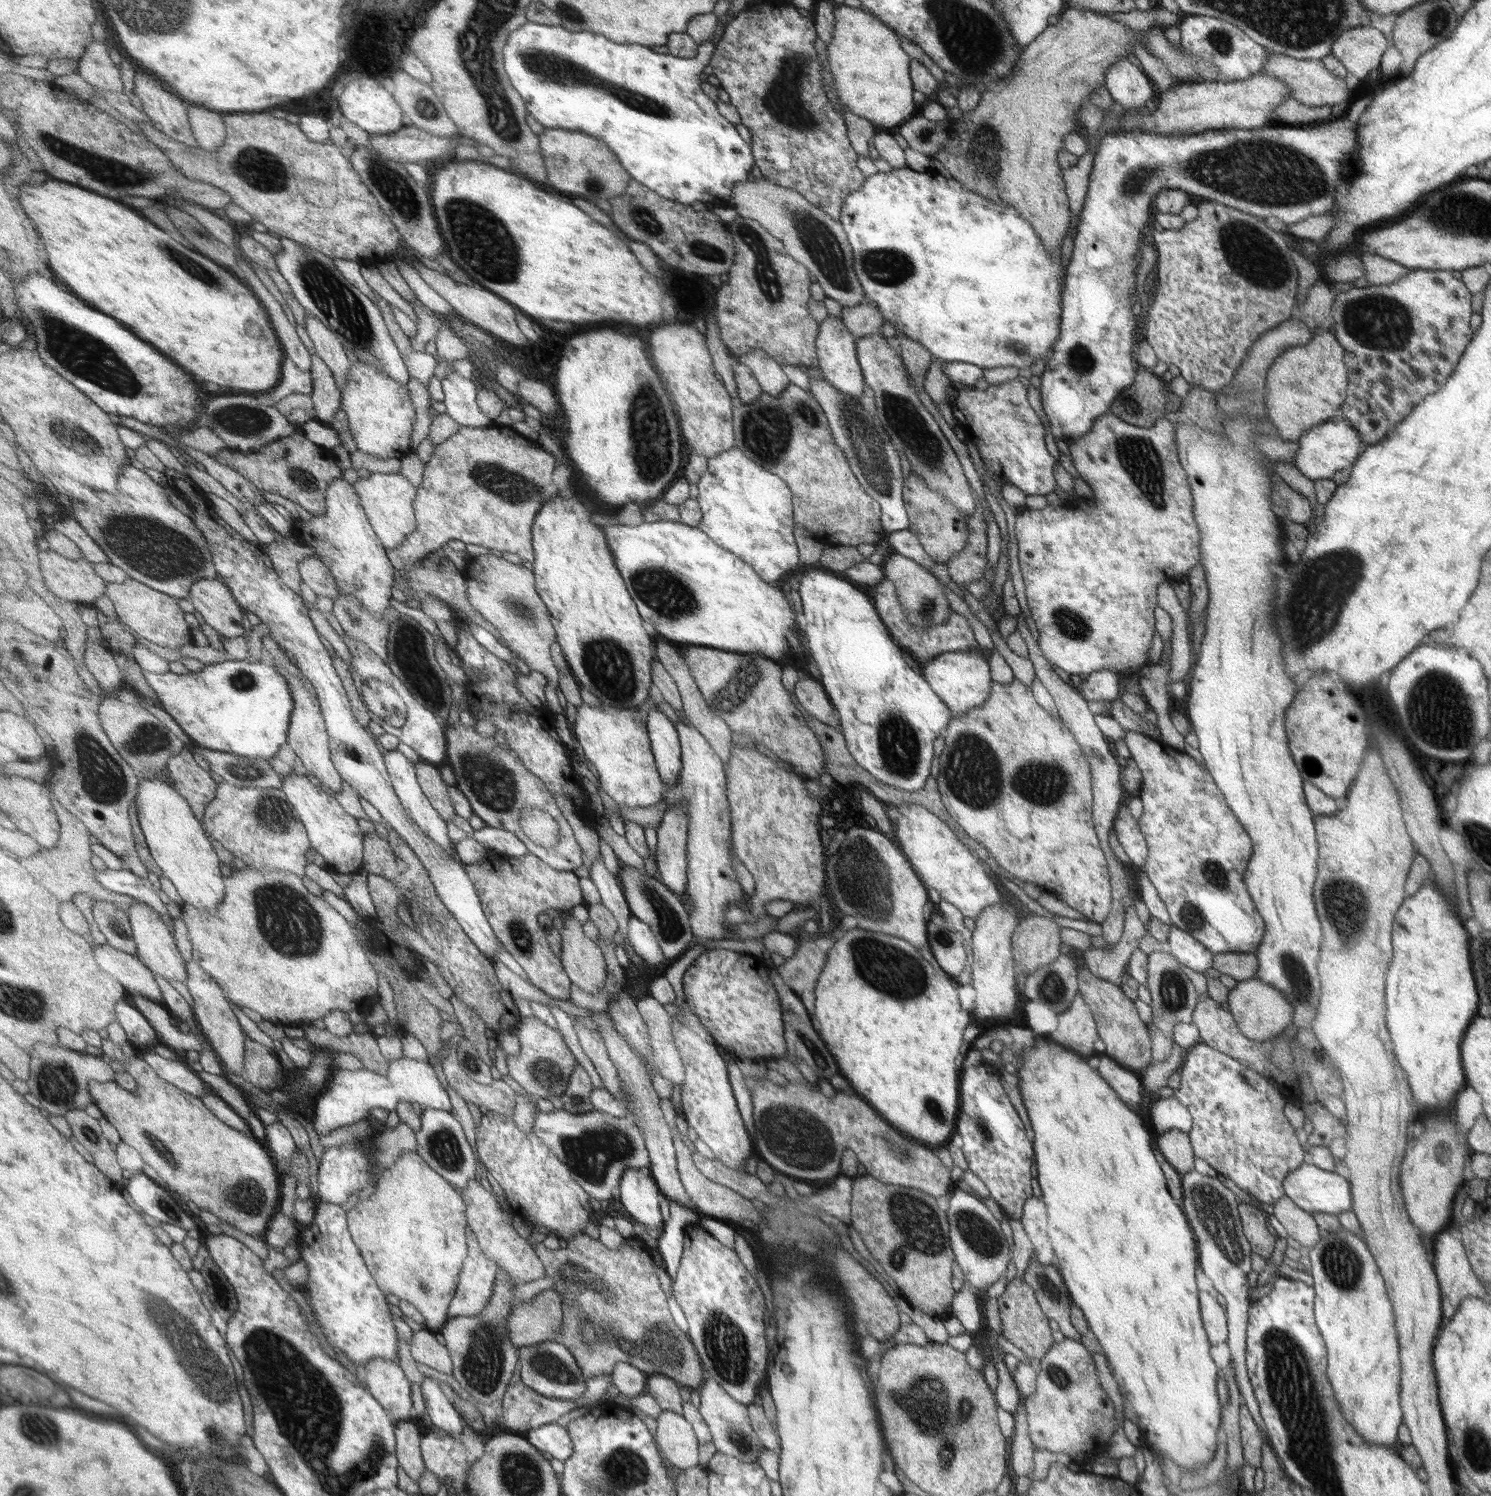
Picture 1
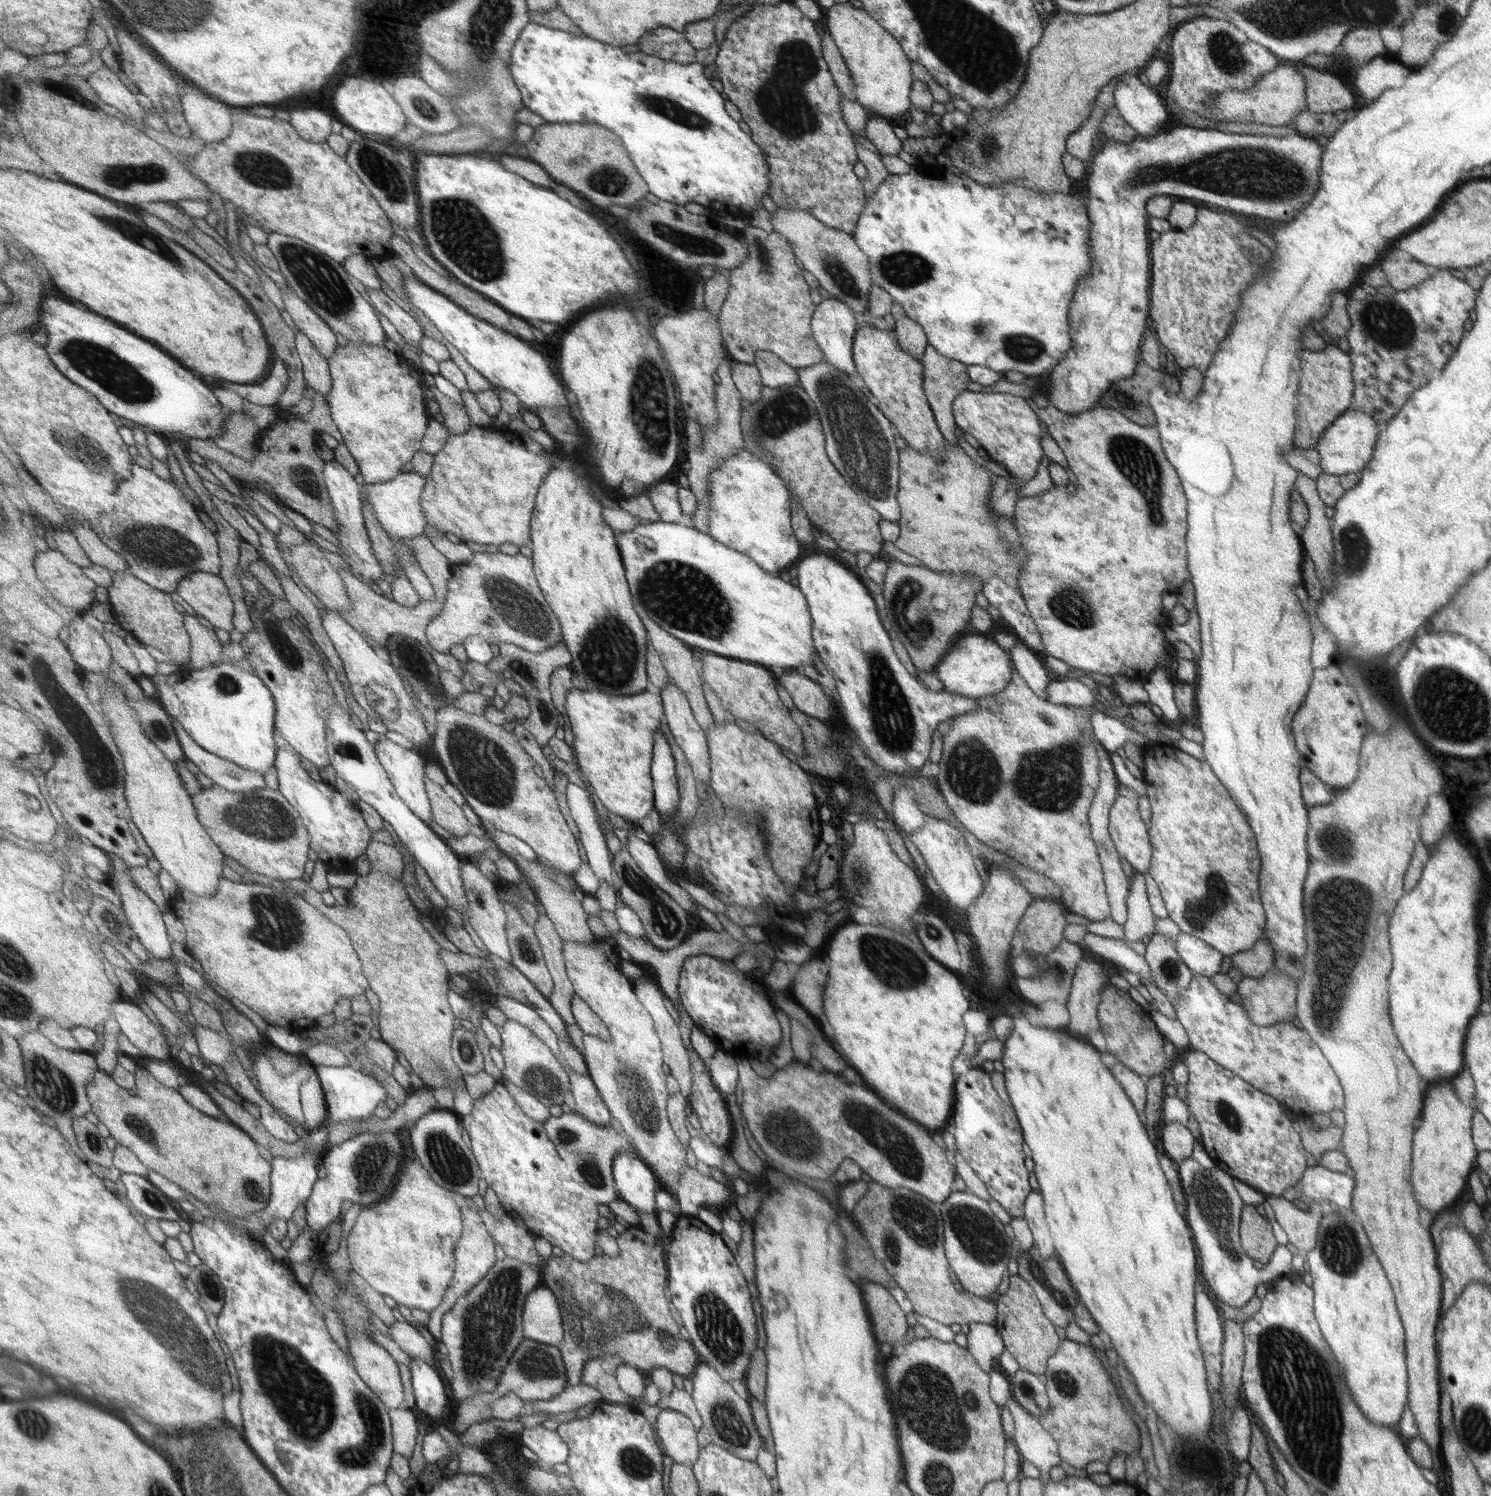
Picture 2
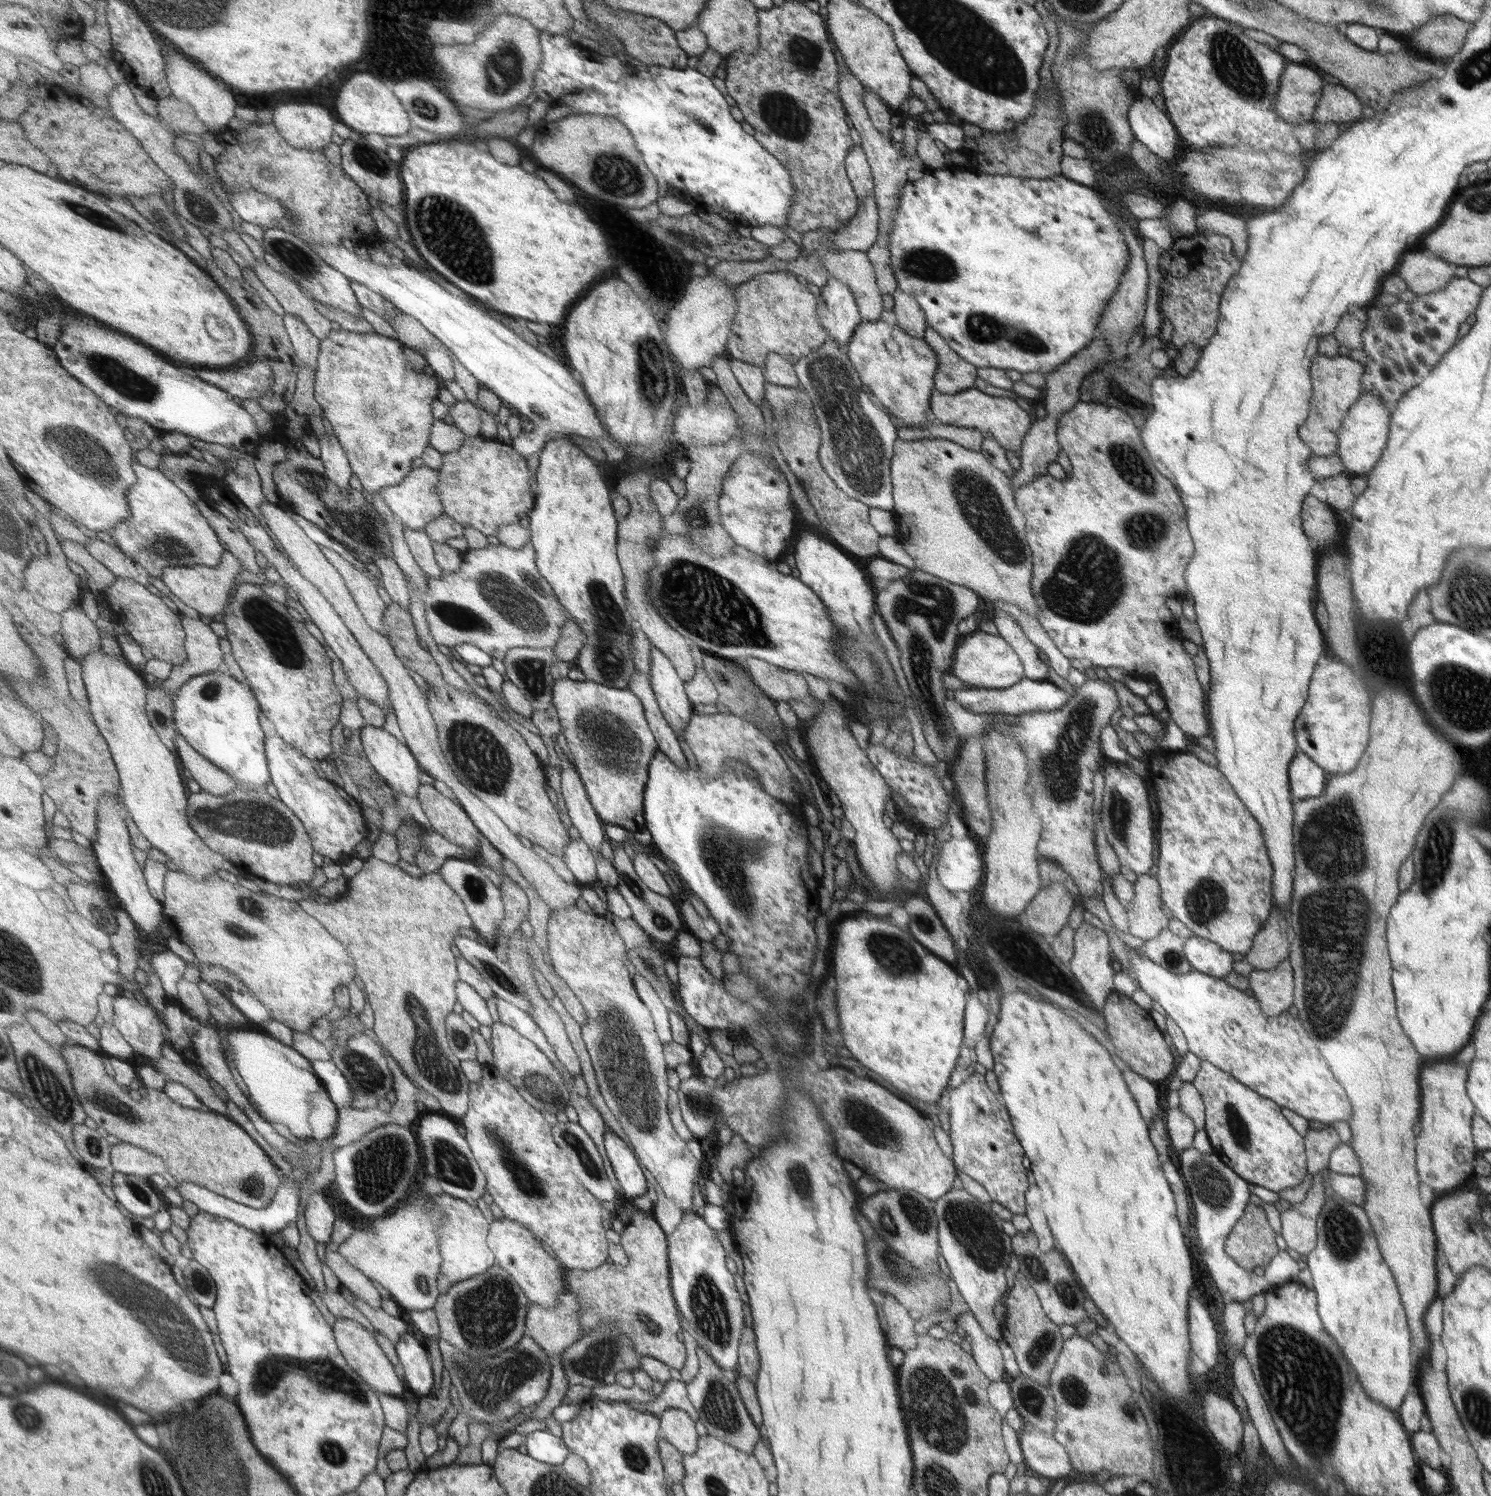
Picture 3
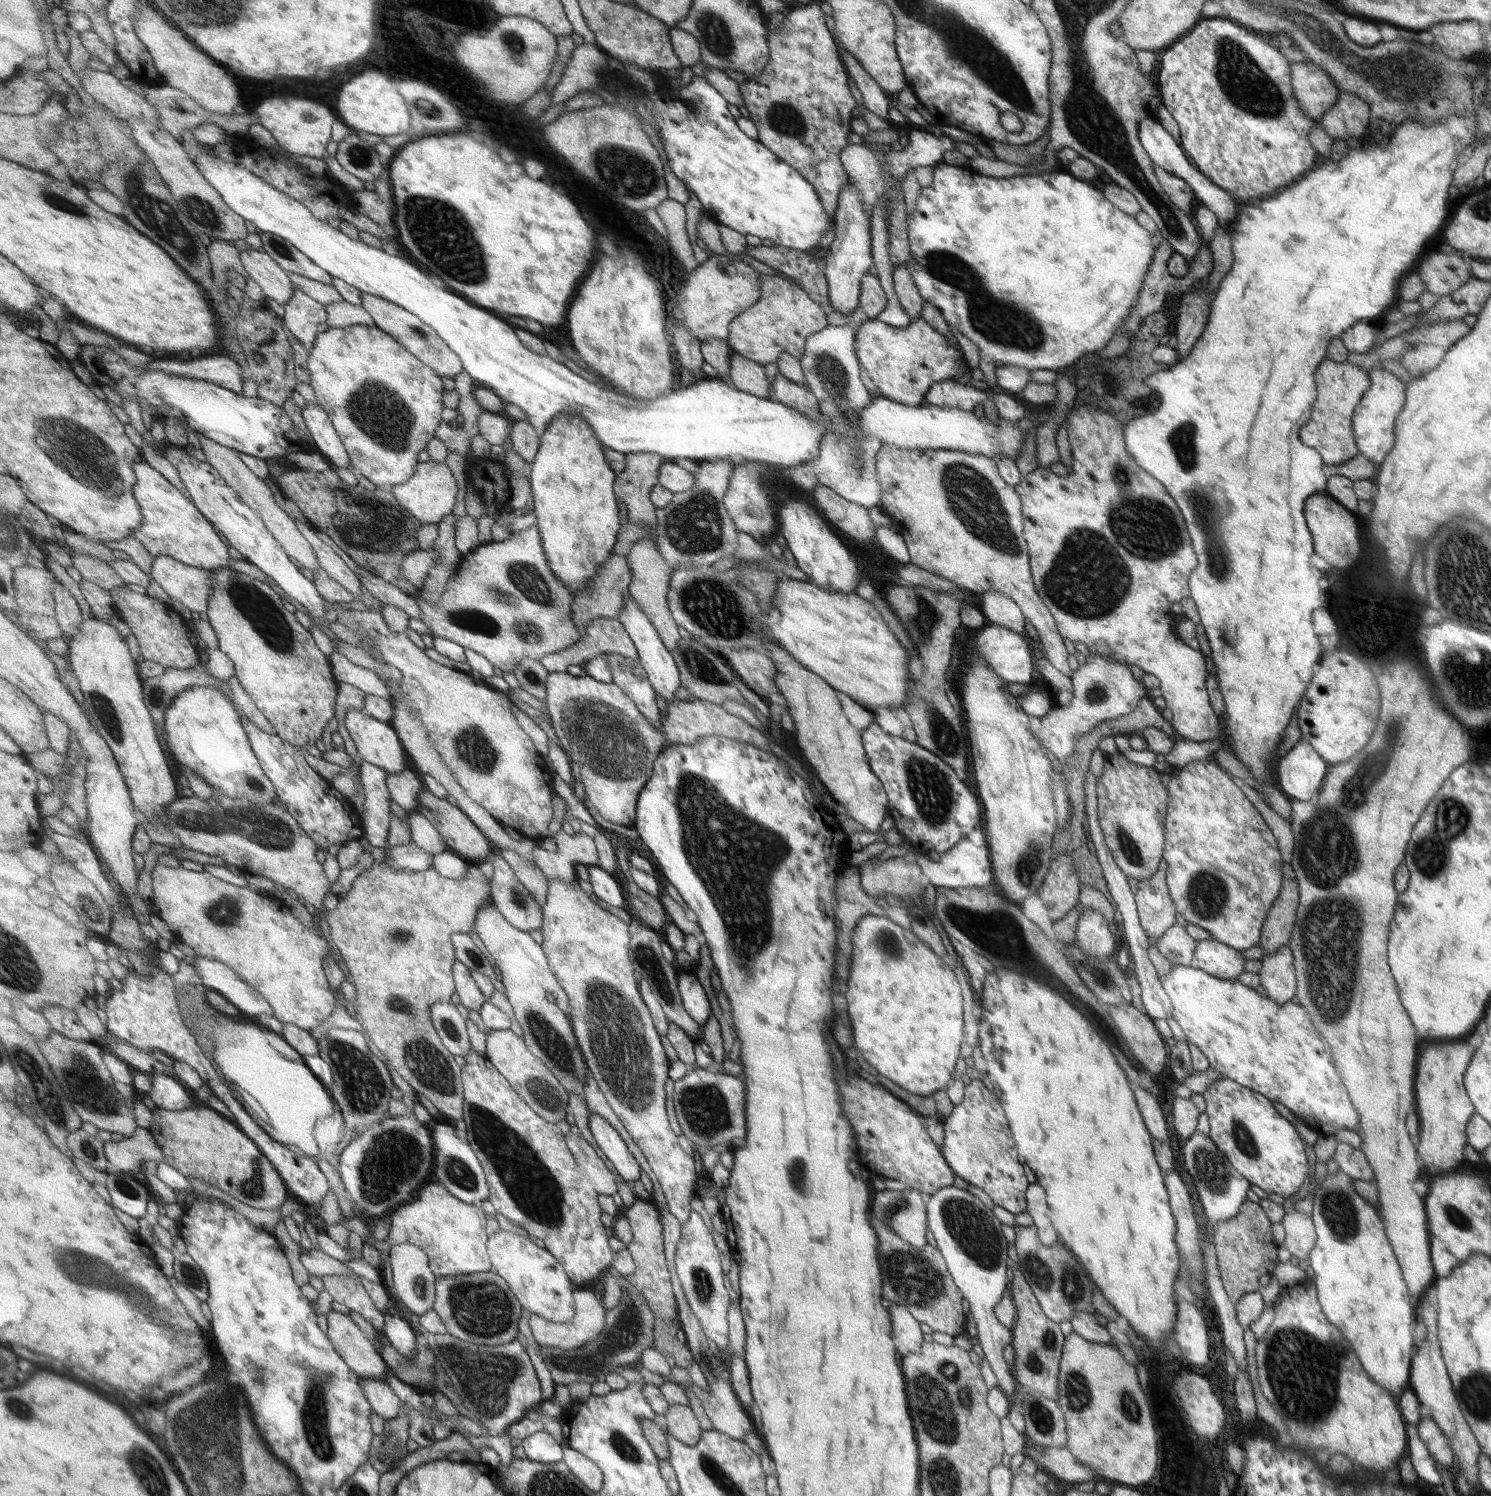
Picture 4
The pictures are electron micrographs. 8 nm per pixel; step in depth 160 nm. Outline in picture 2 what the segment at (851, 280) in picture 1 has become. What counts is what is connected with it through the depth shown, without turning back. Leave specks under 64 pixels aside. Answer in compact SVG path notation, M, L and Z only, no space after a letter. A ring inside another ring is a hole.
M776 208L771 214L774 232L785 235L792 253L801 260L801 266L810 272L821 288L829 295L844 301L852 311L859 315L868 310L868 296L871 291L872 277L869 272L868 256L861 252L851 234L840 229L829 228L799 209Z

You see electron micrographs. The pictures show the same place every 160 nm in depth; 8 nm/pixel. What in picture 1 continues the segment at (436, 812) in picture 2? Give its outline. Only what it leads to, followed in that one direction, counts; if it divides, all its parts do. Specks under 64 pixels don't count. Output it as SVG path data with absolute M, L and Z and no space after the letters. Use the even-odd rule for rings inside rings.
M419 760L417 774L424 793L432 801L432 805L440 812L445 821L451 822L458 815L452 801L448 786L441 778L441 772L433 763Z

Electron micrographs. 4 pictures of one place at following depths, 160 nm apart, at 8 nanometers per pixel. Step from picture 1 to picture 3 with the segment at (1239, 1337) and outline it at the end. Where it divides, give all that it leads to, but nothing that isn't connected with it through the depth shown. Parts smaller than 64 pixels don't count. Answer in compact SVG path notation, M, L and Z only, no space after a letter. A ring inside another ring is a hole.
M1189 1148L1179 1154L1180 1171L1183 1173L1185 1184L1192 1195L1192 1203L1195 1210L1195 1228L1197 1234L1197 1246L1203 1256L1203 1264L1206 1266L1209 1276L1218 1289L1220 1296L1229 1302L1245 1303L1259 1294L1276 1290L1287 1283L1297 1281L1299 1261L1289 1257L1283 1250L1272 1258L1271 1264L1264 1269L1264 1275L1258 1277L1253 1272L1241 1268L1236 1261L1224 1252L1225 1240L1235 1226L1237 1219L1244 1214L1243 1208L1247 1207L1249 1200L1249 1184L1237 1176L1219 1157L1212 1154L1199 1154L1195 1148Z

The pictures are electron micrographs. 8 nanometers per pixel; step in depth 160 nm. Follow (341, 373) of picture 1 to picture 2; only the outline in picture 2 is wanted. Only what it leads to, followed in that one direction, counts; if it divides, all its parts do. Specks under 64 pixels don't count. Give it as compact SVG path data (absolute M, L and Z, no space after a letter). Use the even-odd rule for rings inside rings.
M289 284L286 289L281 290L281 298L285 310L292 317L296 328L303 331L314 342L319 353L329 360L337 350L335 331Z

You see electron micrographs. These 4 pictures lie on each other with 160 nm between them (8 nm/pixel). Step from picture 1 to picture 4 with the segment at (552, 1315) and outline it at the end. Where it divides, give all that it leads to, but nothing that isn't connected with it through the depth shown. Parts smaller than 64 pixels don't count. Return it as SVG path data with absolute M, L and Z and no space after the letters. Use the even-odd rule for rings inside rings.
M576 1290L576 1315L571 1322L551 1322L539 1315L530 1315L529 1323L533 1336L539 1345L554 1346L565 1350L584 1348L584 1346L595 1340L607 1324L608 1309L601 1304L601 1298L593 1290Z

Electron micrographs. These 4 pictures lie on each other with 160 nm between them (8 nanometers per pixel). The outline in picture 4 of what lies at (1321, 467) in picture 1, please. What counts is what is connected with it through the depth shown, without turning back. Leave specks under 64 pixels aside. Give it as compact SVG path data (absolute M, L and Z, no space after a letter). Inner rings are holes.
M1373 368L1369 372L1371 383L1367 391L1356 404L1352 416L1352 433L1355 437L1359 454L1369 459L1373 464L1380 464L1395 446L1395 424L1397 415L1403 410L1403 384L1393 374L1385 369Z

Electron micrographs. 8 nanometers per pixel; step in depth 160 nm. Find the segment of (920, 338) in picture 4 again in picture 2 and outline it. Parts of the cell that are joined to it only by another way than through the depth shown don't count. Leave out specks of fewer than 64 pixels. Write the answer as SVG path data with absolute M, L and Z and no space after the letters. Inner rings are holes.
M859 324L852 342L852 360L855 374L865 381L873 396L877 397L877 408L892 421L893 428L905 439L906 444L919 452L926 450L935 460L943 459L944 444L940 430L933 422L927 397L923 396L924 367L919 364L919 359L900 349L891 331Z

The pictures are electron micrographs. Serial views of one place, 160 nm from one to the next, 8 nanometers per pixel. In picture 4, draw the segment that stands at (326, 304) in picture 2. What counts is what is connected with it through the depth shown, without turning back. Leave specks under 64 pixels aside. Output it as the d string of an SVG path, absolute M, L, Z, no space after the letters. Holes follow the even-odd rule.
M260 233L263 245L261 250L273 257L286 271L300 274L318 280L328 285L333 285L333 276L317 266L302 250L293 246L291 242L280 236L267 233Z

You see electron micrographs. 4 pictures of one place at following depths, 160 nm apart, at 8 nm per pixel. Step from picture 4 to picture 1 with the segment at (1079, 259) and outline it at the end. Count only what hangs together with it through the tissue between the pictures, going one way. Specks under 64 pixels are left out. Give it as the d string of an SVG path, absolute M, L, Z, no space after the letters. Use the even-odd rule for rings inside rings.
M901 167L898 169L891 168L890 171L885 172L877 172L871 176L868 176L864 179L864 183L861 187L859 187L856 191L848 195L844 199L844 207L840 212L840 223L843 225L844 231L847 233L848 243L852 245L852 259L853 259L853 272L856 273L856 277L860 280L861 288L864 288L864 296L865 299L869 299L873 301L880 310L882 317L889 322L897 322L900 325L901 332L900 334L905 335L909 340L916 340L921 343L923 348L926 348L931 356L941 359L944 362L964 362L965 364L974 364L979 368L997 368L997 366L1013 366L1013 368L1024 368L1027 369L1031 364L1034 363L1035 360L1045 358L1045 362L1052 355L1052 346L1059 338L1060 335L1060 316L1061 316L1061 295L1062 286L1059 284L1059 280L1061 280L1061 276L1064 276L1065 272L1063 270L1063 262L1061 262L1061 256L1059 253L1056 255L1051 251L1045 248L1043 240L1036 235L1035 229L1016 211L1016 209L1003 206L997 206L997 204L991 204L987 198L983 198L983 196L977 196L975 192L969 192L969 189L964 188L960 182L958 183L956 180L950 178L944 178L941 175L931 173L930 171L922 173L917 172L914 169L910 169L905 167Z

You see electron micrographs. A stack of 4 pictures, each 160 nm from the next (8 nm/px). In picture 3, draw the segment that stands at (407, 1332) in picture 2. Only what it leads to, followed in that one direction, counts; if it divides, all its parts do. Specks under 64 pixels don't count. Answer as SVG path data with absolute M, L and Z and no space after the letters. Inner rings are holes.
M353 1294L354 1306L358 1308L370 1321L376 1330L391 1340L394 1344L400 1341L400 1336L407 1332L405 1317L394 1317L382 1308L375 1308L367 1304L359 1295Z

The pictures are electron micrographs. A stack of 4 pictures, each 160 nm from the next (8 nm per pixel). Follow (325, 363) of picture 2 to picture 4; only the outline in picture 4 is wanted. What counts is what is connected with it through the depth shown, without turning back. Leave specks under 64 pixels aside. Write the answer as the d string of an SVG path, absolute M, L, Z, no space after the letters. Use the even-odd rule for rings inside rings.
M296 288L293 298L283 307L285 308L283 319L289 330L311 352L315 348L317 328L327 320L325 305Z

